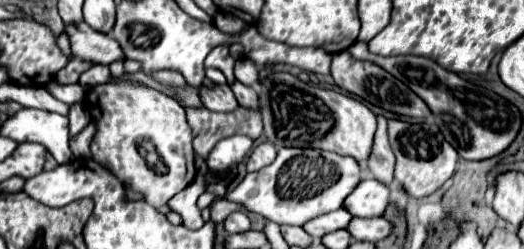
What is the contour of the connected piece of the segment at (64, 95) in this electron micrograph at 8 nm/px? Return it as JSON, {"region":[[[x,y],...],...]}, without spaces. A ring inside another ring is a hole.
{"region":[[[51,81],[47,85],[47,91],[53,97],[57,97],[59,101],[81,101],[83,93],[85,93],[85,89],[79,83],[75,83],[75,85],[59,85],[55,81]]]}

